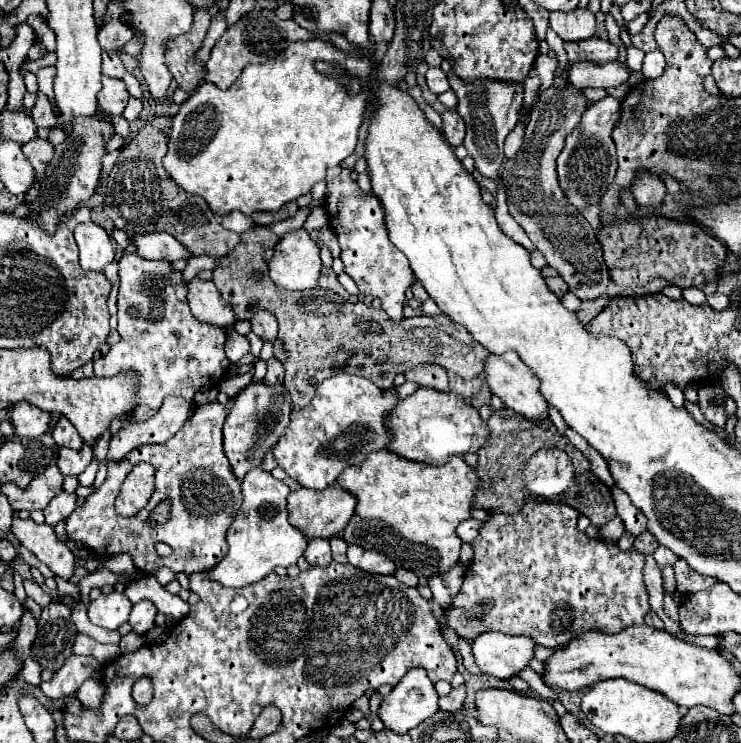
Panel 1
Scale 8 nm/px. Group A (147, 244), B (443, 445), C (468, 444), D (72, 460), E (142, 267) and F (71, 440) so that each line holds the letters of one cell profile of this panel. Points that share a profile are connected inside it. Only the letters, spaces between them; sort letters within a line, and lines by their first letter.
A
B C
D
E
F

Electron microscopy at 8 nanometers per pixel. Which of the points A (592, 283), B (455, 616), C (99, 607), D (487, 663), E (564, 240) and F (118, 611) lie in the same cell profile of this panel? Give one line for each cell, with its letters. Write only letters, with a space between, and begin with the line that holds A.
A E
B
C F
D

